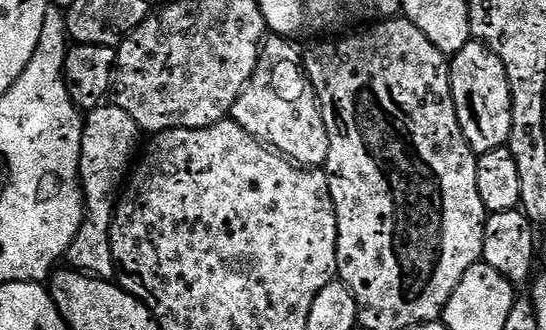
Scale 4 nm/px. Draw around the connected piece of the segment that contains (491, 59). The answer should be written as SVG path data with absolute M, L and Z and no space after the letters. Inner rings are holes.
M471 39L452 56L450 77L457 121L472 151L480 155L504 148L512 133L512 91L500 57L481 41Z

